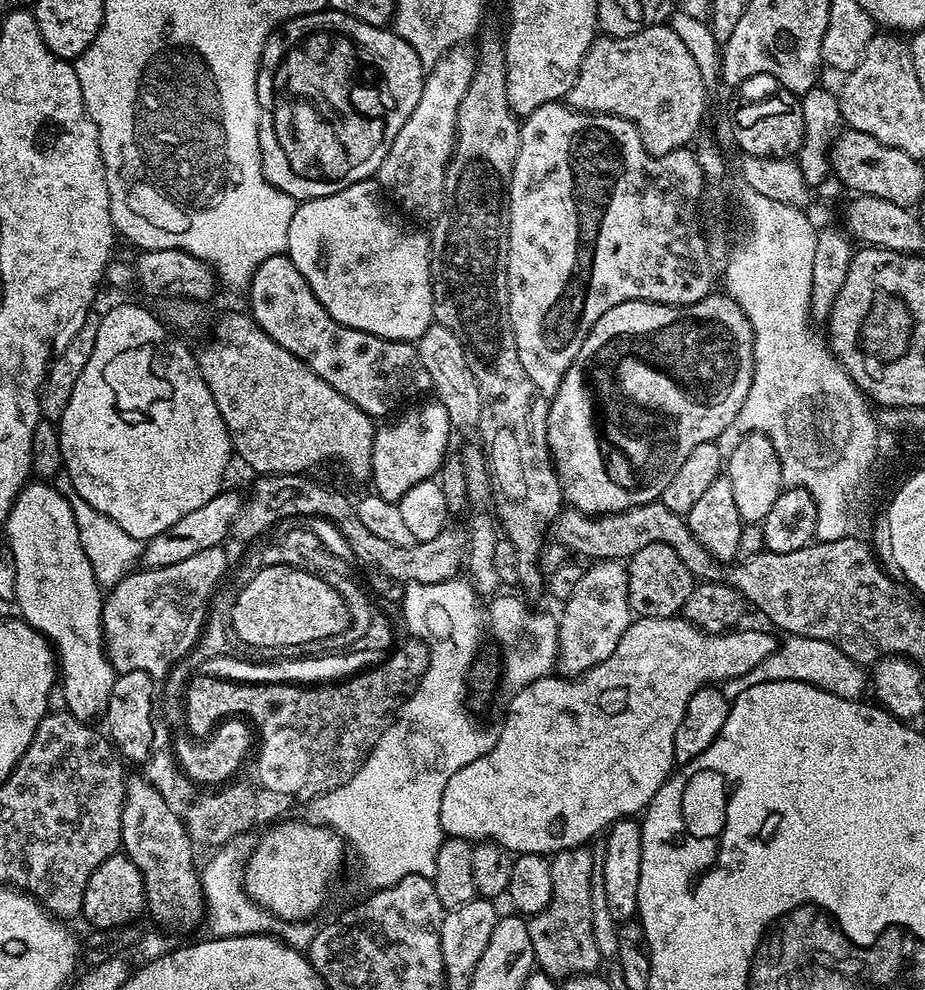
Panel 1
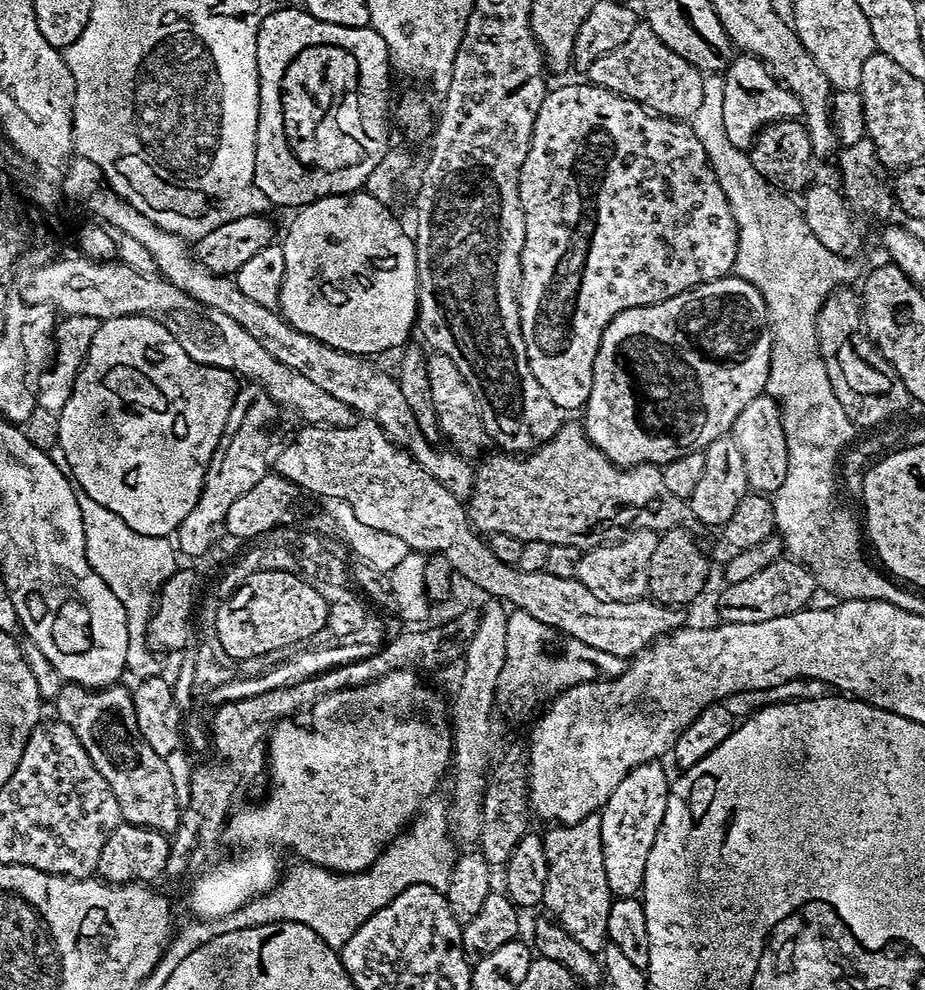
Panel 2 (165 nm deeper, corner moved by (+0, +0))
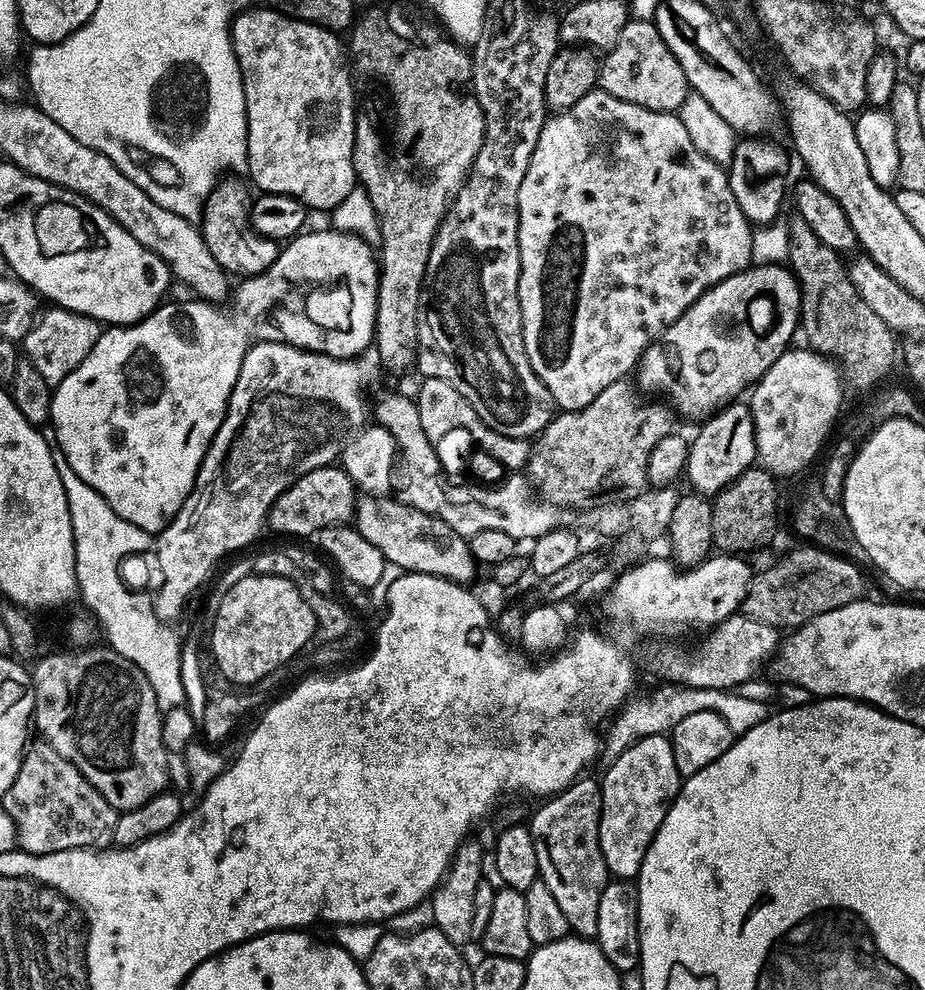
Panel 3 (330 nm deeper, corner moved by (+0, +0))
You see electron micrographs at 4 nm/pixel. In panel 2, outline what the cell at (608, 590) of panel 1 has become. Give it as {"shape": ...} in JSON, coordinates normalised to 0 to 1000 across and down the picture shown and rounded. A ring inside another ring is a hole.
{"shape":[[[681,537],[674,545],[628,557],[622,585],[653,606],[690,606],[699,599],[703,564],[711,552],[708,537]]]}

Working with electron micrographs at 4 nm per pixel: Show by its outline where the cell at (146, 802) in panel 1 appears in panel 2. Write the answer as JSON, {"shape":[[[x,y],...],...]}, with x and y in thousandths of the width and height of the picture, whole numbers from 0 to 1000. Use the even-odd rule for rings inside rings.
{"shape":[[[70,690],[58,708],[59,726],[84,741],[84,749],[89,749],[93,762],[97,762],[97,770],[102,770],[106,782],[115,786],[115,794],[119,794],[128,810],[133,831],[185,841],[192,834],[197,819],[196,809],[195,812],[190,809],[192,792],[186,788],[178,765],[166,762],[147,738],[142,698],[130,694],[103,696]]]}

